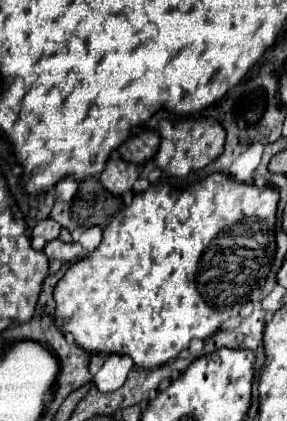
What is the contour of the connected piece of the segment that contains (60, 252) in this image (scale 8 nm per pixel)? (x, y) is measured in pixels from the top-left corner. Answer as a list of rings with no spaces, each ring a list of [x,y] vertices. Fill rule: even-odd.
[[[52,240],[46,242],[44,254],[50,260],[50,274],[56,274],[62,264],[72,262],[82,256],[82,246],[76,242],[62,242],[62,240]]]

